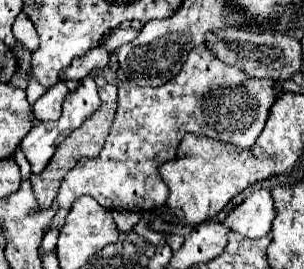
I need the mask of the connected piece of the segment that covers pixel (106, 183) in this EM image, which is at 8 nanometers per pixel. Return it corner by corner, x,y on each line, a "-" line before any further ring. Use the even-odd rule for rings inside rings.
195,47
173,81
161,87
139,87
133,81
119,81
117,87
119,107
105,147
95,159
79,159
61,181
55,199
59,209
51,221
51,229
59,229
75,199
87,193
107,211
157,211
169,195
167,185
159,179
157,167
175,157
185,133
251,147
277,95
277,85
273,81
253,79
237,67
225,65
205,47

